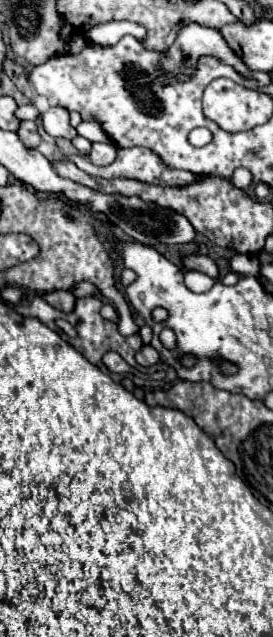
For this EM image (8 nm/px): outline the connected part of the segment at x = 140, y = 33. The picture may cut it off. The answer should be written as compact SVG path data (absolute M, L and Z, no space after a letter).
M128 20L104 22L104 24L96 24L90 30L86 30L86 38L91 39L95 44L102 44L102 46L114 46L126 34L132 34L140 42L146 42L148 32L142 24L128 22Z

